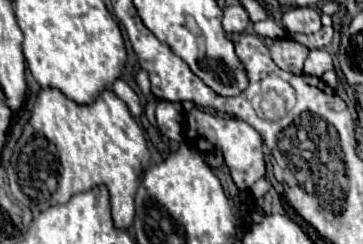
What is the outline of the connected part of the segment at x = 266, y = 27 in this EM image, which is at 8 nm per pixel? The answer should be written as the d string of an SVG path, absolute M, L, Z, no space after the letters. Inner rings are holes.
M261 20L255 22L255 32L263 38L271 38L271 40L279 40L279 38L289 38L289 34L273 20Z

